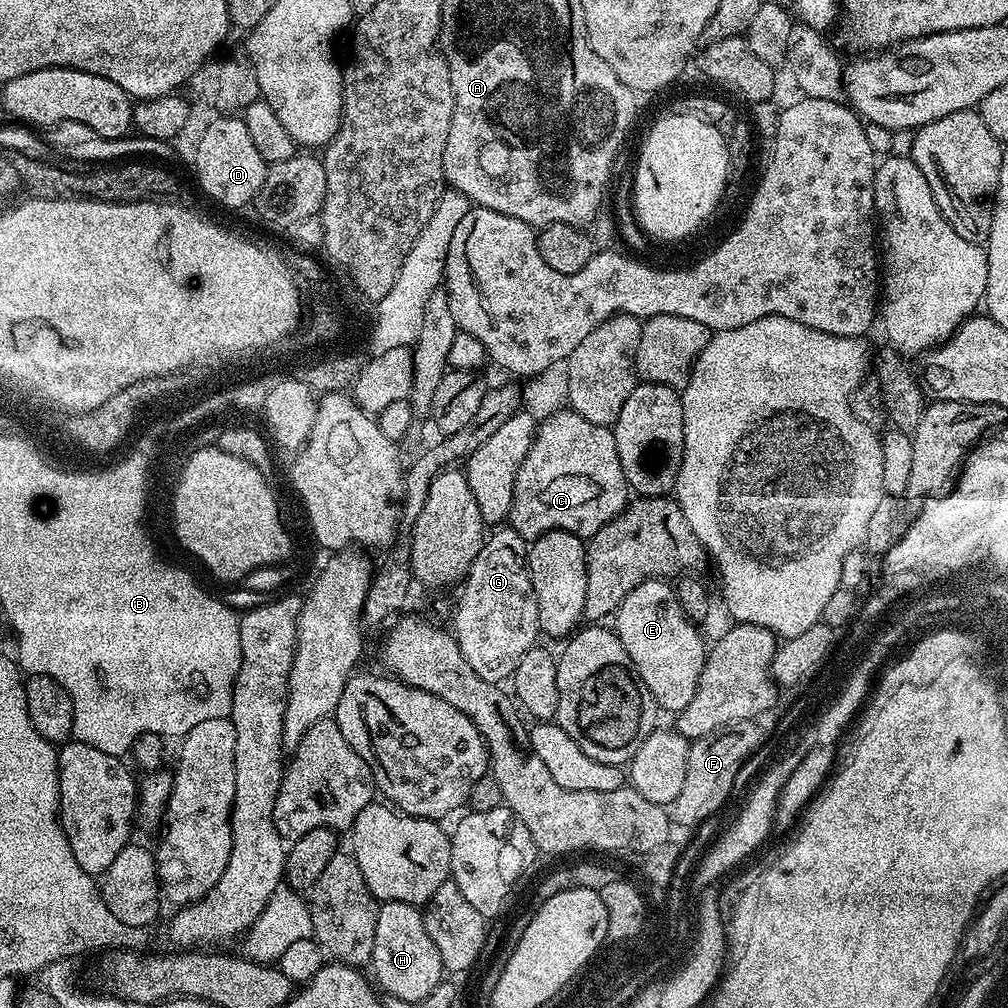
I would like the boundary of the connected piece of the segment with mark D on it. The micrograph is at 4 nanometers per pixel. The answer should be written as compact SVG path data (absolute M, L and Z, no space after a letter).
M220 114L204 128L196 144L196 180L200 188L216 204L224 208L244 208L255 201L268 173L269 164L258 154L250 130L236 114Z

